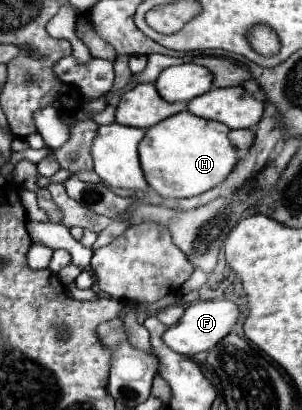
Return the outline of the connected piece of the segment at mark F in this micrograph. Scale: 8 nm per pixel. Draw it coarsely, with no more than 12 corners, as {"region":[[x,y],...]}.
{"region":[[230,300],[194,302],[162,340],[194,356],[216,346],[240,310]]}

